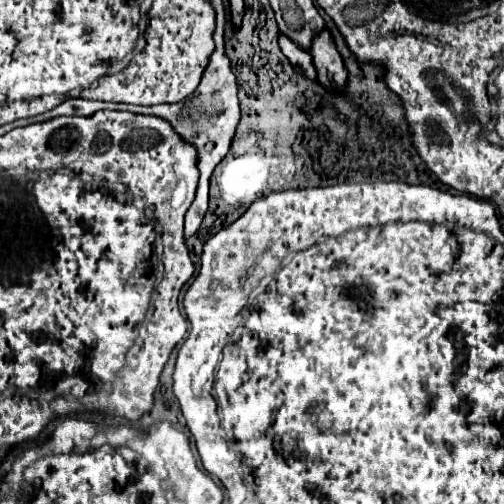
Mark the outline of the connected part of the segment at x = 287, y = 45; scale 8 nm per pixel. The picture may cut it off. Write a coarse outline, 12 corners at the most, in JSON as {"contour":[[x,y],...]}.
{"contour":[[280,33],[282,53],[302,75],[316,77],[312,57]]}

